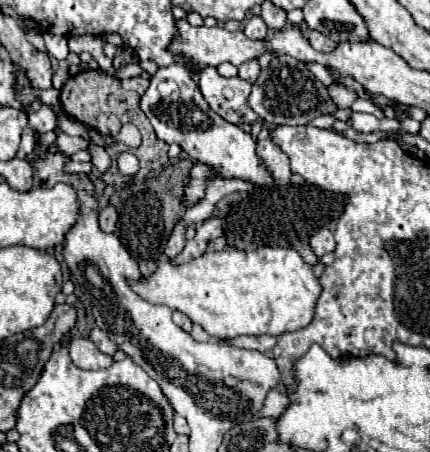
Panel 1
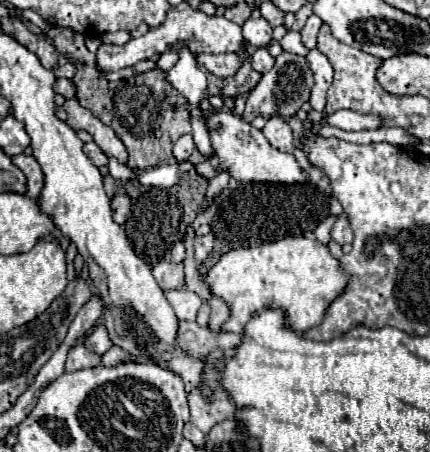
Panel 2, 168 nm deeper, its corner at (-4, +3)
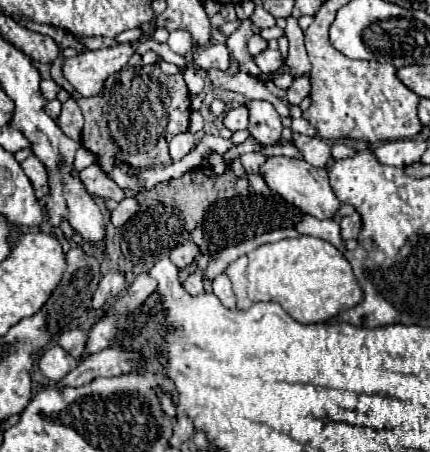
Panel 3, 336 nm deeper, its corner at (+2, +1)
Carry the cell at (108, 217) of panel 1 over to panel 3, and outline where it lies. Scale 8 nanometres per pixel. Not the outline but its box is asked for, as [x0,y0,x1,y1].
[112,198,138,226]

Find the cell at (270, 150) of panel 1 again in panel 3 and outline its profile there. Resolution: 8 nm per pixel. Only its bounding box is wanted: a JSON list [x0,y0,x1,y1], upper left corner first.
[248,100,282,144]

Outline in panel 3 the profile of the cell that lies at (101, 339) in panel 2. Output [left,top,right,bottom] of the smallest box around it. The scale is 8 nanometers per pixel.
[58,330,86,358]

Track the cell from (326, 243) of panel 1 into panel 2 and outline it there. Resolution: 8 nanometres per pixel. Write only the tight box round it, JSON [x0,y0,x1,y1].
[330,214,352,246]

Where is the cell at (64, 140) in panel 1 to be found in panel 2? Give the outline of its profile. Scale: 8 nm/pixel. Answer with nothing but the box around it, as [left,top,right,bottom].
[84,142,106,166]

